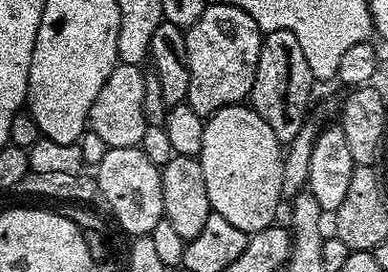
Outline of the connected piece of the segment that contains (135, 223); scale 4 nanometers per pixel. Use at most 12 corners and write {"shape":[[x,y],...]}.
{"shape":[[109,147],[94,168],[128,237],[164,218],[160,168],[139,147]]}

